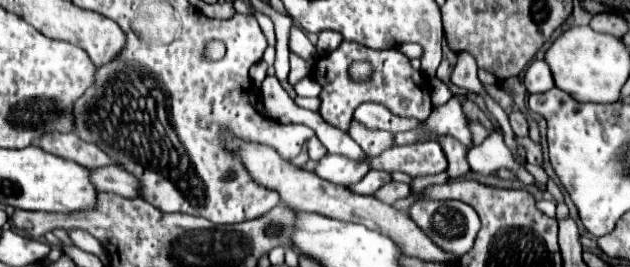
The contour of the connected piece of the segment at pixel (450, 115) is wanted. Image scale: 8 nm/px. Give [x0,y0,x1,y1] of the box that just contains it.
[394,97,472,148]

